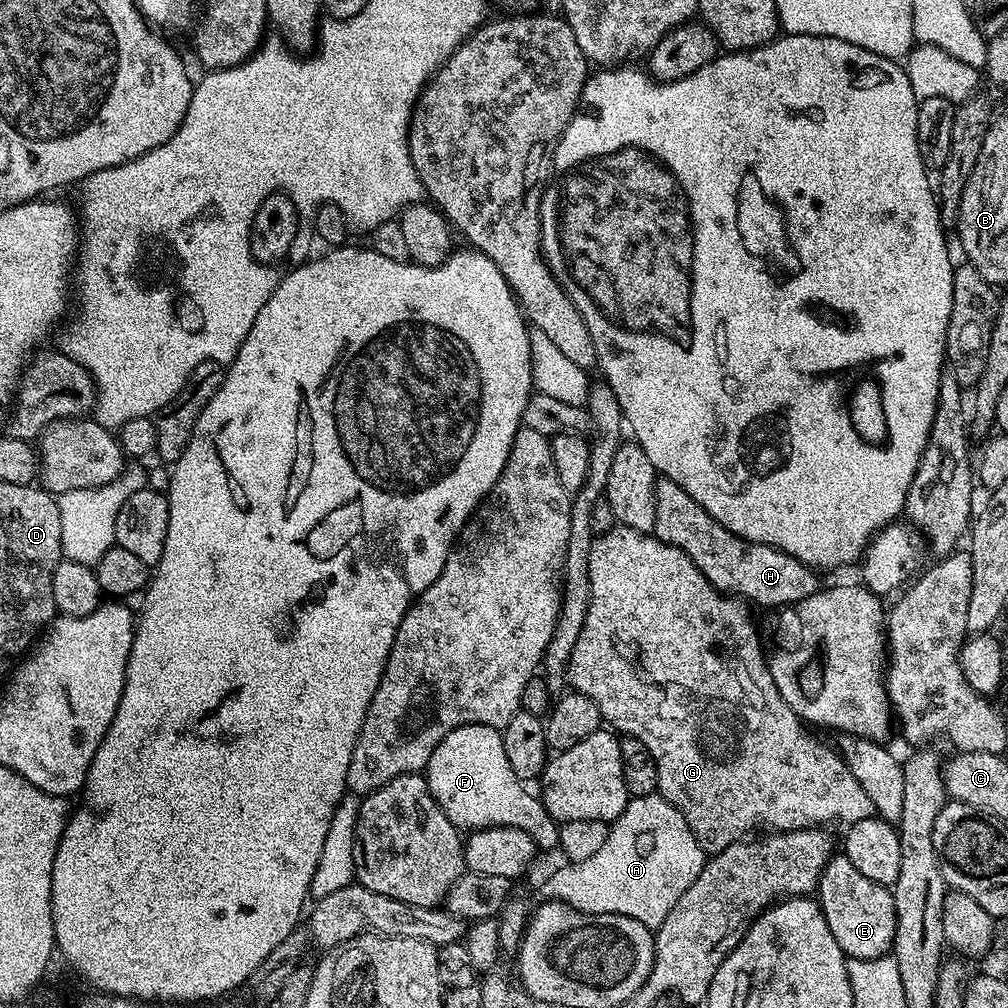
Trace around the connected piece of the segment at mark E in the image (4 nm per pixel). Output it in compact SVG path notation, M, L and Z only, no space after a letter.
M843 854L833 855L820 876L818 903L826 922L848 958L878 958L891 953L896 933L896 907L891 891L870 882Z

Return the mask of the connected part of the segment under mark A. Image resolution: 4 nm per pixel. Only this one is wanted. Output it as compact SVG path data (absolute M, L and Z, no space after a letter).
M633 796L629 799L622 814L611 821L606 842L586 862L564 862L561 868L544 884L545 897L560 900L571 900L577 907L583 908L587 915L618 914L619 916L635 916L653 930L660 928L670 914L674 902L686 894L690 882L698 878L704 869L706 853L696 836L696 832L686 822L686 818L664 796Z

